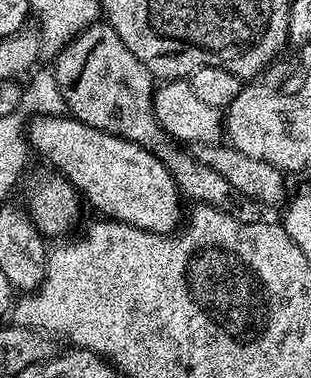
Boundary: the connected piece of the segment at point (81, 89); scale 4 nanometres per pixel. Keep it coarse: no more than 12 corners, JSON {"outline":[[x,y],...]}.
{"outline":[[107,21],[64,44],[54,74],[86,125],[158,156],[181,196],[261,220],[156,120],[154,77]]}

